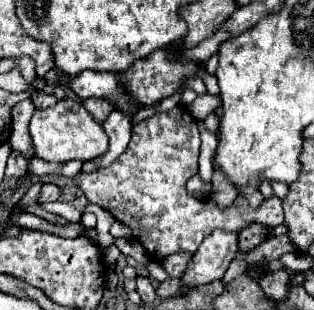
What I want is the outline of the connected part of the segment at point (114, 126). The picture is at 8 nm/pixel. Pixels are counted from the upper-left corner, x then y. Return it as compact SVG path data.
M113 111L105 119L105 129L109 135L109 151L101 159L91 159L89 163L83 163L83 171L87 173L93 173L101 167L111 165L127 149L127 143L131 139L131 117L125 117L125 115L119 115L119 111Z

